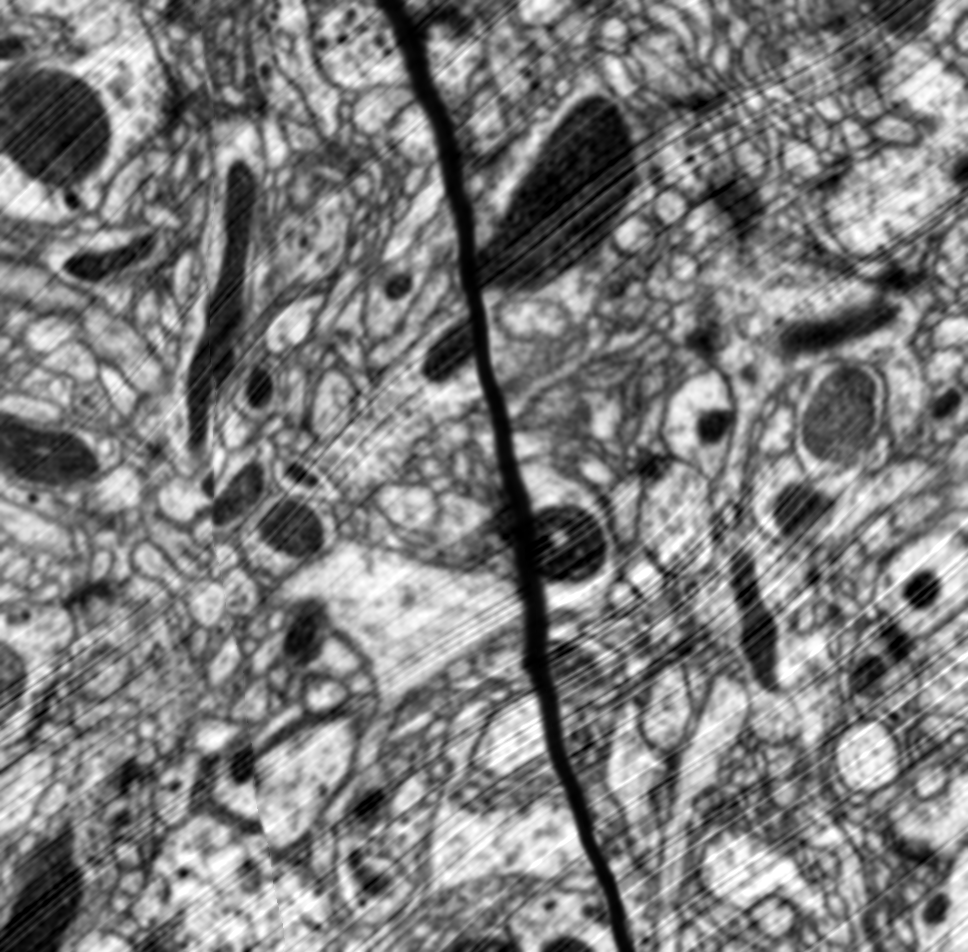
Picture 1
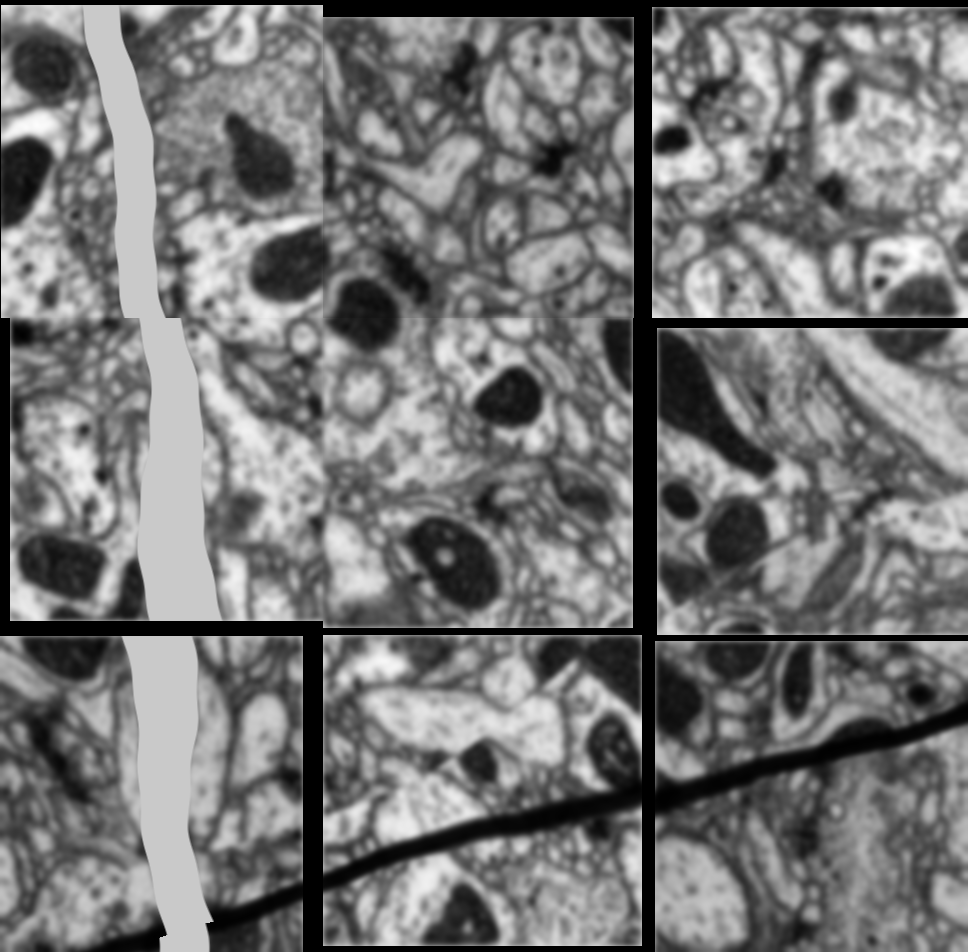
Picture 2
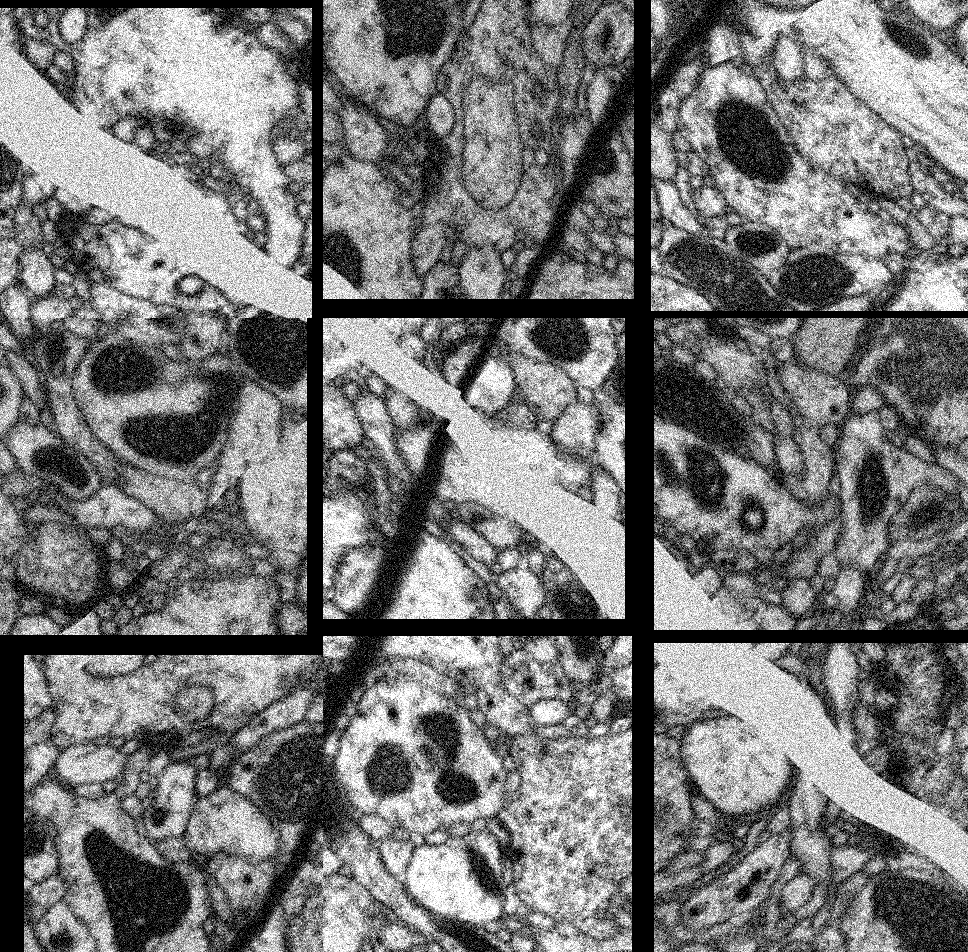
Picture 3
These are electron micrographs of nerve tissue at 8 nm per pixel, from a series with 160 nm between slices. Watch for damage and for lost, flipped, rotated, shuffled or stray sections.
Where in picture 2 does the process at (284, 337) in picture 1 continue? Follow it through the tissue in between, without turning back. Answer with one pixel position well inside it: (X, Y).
(618, 426)

